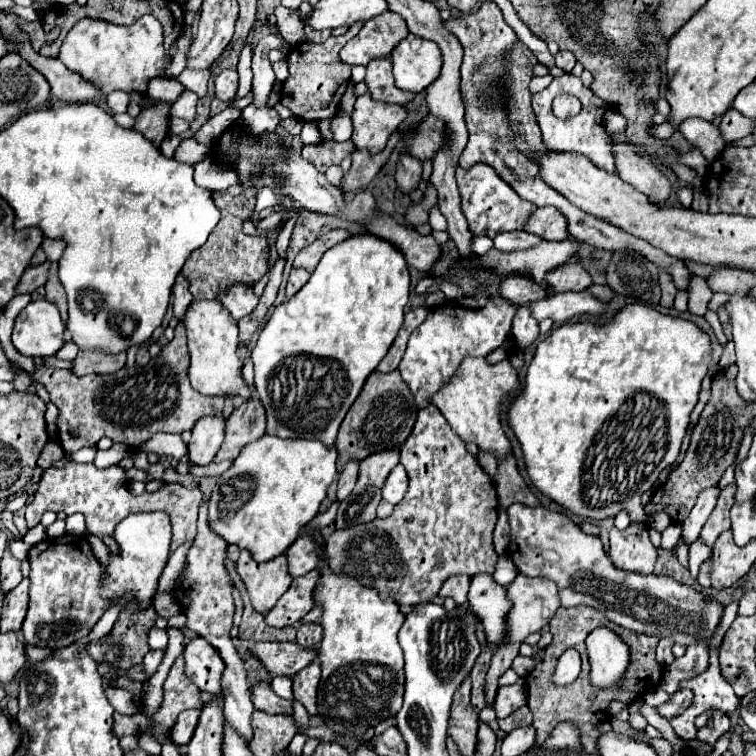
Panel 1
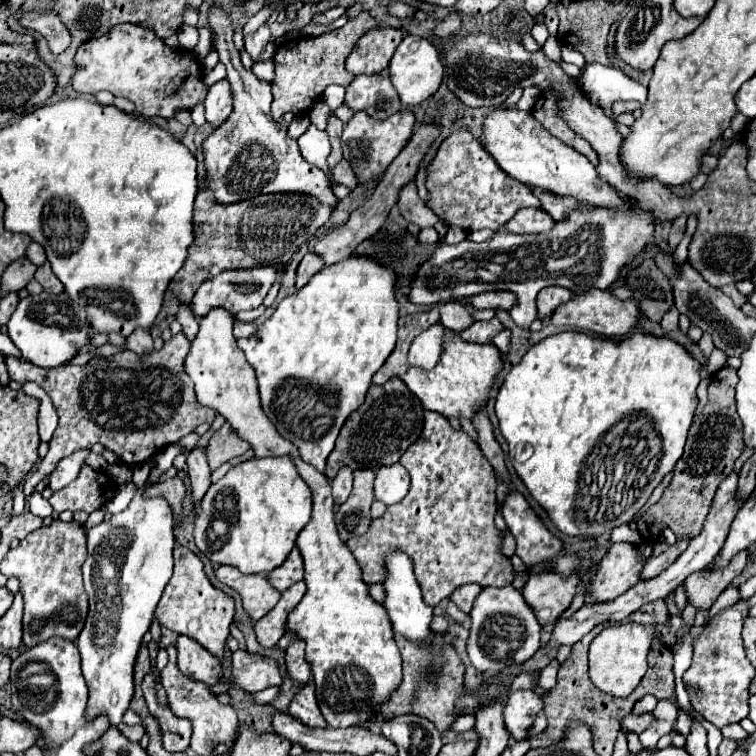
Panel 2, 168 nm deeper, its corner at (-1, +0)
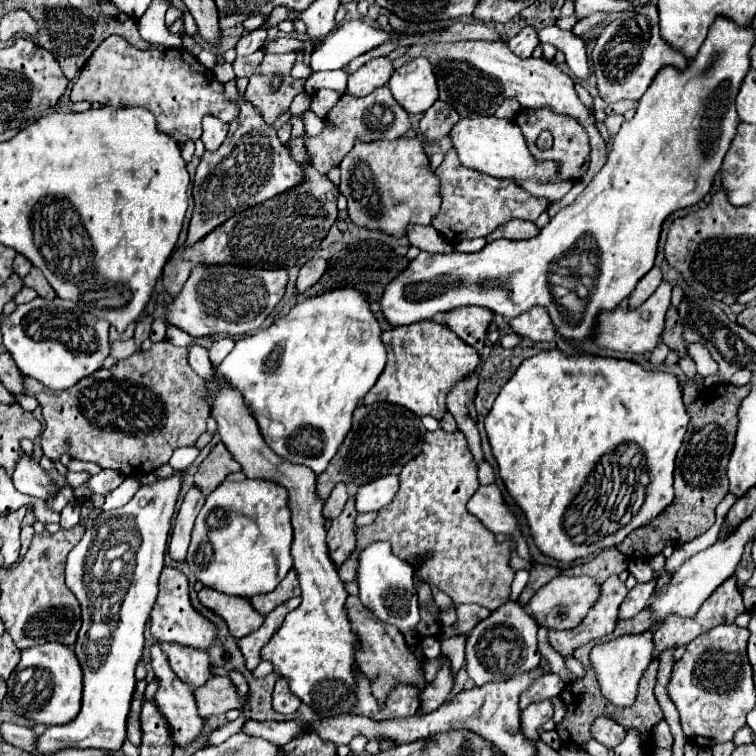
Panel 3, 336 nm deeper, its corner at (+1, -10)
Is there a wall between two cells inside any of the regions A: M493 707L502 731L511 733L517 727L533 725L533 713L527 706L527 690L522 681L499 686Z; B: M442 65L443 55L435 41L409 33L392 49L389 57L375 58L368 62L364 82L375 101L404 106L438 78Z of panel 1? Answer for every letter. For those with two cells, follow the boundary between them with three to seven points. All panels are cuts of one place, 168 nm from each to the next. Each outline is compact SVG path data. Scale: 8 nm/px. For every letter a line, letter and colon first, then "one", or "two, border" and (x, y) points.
A: two, border (526, 705), (523, 704), (507, 716), (497, 719)
B: two, border (389, 57), (394, 82), (404, 91), (412, 91), (415, 94)

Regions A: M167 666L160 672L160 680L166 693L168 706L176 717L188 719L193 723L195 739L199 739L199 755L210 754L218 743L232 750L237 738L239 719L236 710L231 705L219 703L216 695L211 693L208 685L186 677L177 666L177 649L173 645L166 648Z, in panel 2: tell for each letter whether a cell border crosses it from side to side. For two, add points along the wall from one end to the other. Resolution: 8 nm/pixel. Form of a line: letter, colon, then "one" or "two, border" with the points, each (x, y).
A: one

